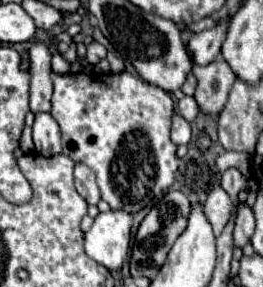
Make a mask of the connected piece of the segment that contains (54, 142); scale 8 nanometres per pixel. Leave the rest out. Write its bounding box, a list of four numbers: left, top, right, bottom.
[33,113,61,157]

